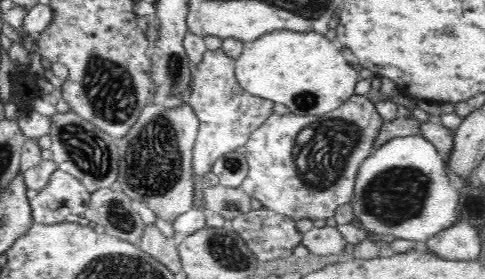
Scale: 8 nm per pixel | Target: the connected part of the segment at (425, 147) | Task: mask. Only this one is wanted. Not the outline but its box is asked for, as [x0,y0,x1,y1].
[351,132,460,242]

